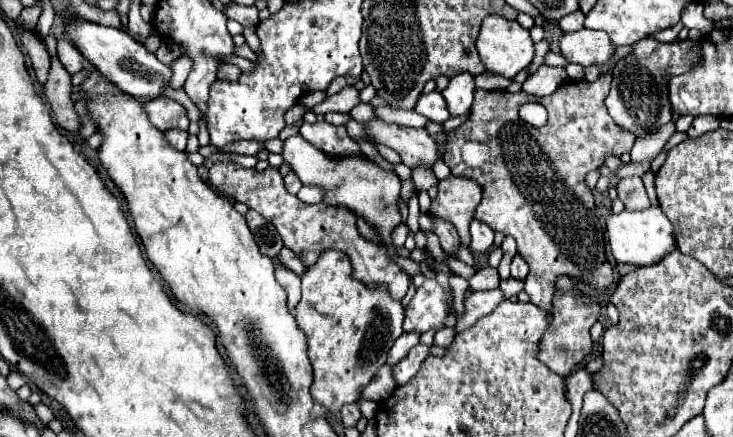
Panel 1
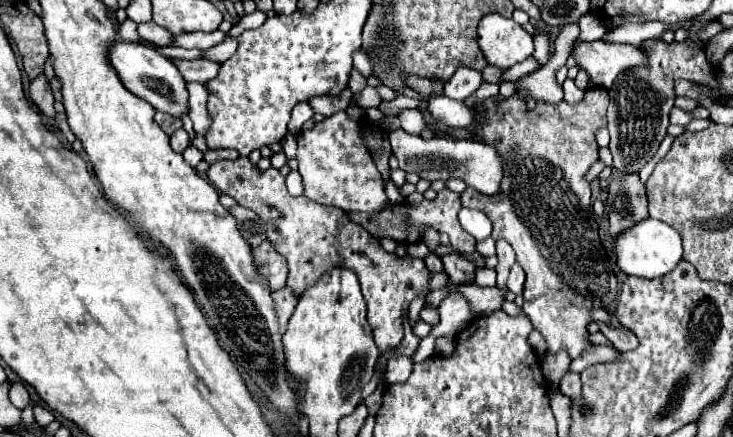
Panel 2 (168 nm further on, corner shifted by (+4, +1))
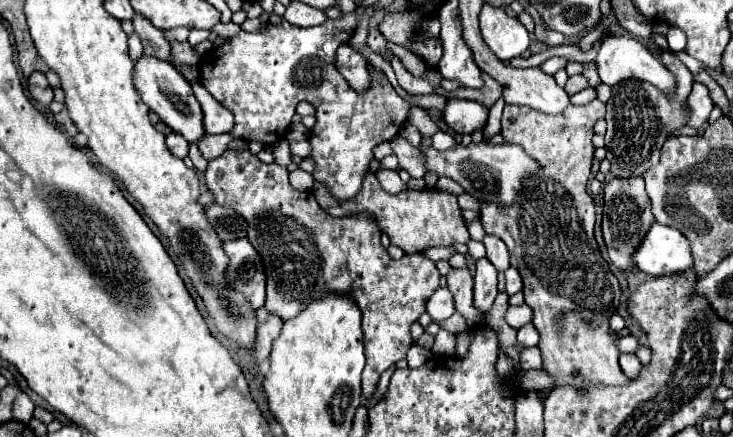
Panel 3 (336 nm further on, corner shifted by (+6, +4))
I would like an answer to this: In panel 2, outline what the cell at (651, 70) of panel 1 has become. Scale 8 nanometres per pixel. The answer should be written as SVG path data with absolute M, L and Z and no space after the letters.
M646 40L640 46L648 58L646 66L624 70L616 76L610 92L608 106L608 132L610 132L610 152L614 158L614 168L620 172L638 172L646 162L652 160L660 142L666 136L668 114L674 106L674 80L690 80L698 84L714 84L712 68L706 60L703 46L692 44L690 40L666 44L664 40Z

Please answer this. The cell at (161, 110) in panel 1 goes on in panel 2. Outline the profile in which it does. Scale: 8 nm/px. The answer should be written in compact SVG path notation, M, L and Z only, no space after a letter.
M156 112L156 122L158 126L166 132L166 134L172 134L174 130L178 130L182 126L182 120L176 118L176 116L170 116L166 112Z

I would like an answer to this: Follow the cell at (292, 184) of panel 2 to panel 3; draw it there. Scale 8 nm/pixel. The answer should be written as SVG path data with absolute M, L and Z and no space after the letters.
M296 169L290 173L290 183L294 189L300 189L300 191L310 191L312 185L314 185L314 179L310 173L302 171L302 169Z

